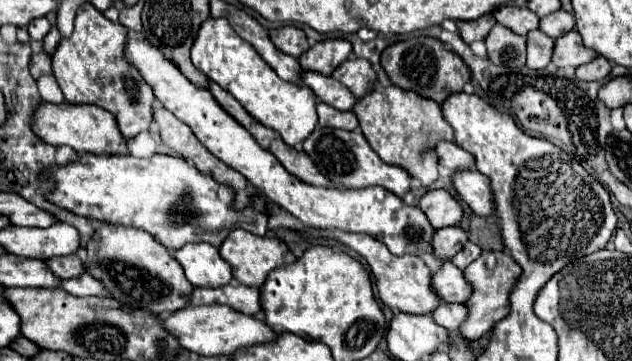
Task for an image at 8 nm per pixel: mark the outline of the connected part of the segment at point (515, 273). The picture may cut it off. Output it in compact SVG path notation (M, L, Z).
M483 251L479 255L479 259L475 259L463 273L465 273L467 281L473 285L473 295L467 299L469 317L461 325L461 333L469 341L475 341L481 335L485 335L489 329L493 329L497 321L507 317L507 313L511 309L509 307L511 305L509 303L511 289L513 289L513 285L517 285L523 271L519 269L519 263L515 259L511 259L507 253L503 253L503 251Z

